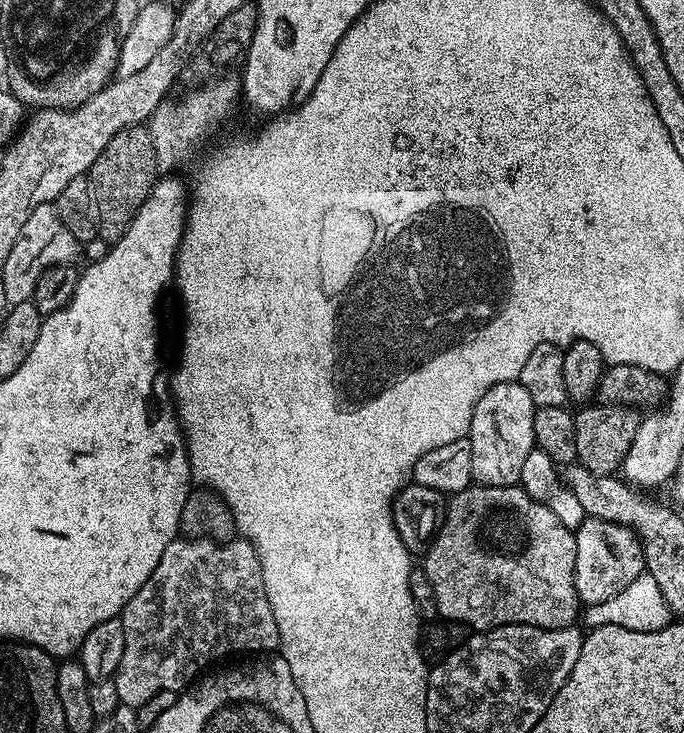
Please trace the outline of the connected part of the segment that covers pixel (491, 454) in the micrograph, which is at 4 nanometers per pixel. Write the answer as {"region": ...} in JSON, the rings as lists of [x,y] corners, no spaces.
{"region":[[[518,382],[495,384],[478,398],[467,434],[472,451],[472,478],[486,486],[519,485],[526,454],[536,447],[534,438],[534,414],[536,403],[530,398],[526,386]]]}

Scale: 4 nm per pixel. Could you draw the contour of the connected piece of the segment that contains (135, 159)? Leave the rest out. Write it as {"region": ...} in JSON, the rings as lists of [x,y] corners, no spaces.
{"region":[[[144,124],[118,130],[118,134],[114,134],[110,142],[106,142],[102,154],[98,154],[90,169],[94,197],[98,204],[97,237],[113,245],[118,243],[122,234],[126,234],[142,202],[146,202],[157,182],[156,168],[158,169],[158,161],[152,134]]]}

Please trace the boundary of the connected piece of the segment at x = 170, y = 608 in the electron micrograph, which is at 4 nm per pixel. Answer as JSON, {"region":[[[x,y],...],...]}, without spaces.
{"region":[[[191,538],[172,540],[170,546],[166,546],[166,550],[162,550],[162,558],[158,558],[158,566],[154,566],[154,574],[150,574],[150,578],[146,578],[142,590],[138,590],[138,594],[134,594],[134,598],[130,598],[130,602],[124,607],[122,619],[126,630],[126,650],[122,650],[122,662],[118,662],[118,670],[114,681],[117,686],[119,703],[134,709],[140,708],[146,702],[150,702],[150,698],[154,698],[154,694],[162,694],[163,692],[179,693],[189,687],[205,671],[203,668],[207,664],[214,663],[219,656],[232,656],[235,652],[272,654],[280,646],[278,626],[274,622],[274,614],[270,610],[270,602],[266,598],[260,559],[251,542],[243,538],[237,538],[225,544],[215,544],[213,540],[193,540]]]}

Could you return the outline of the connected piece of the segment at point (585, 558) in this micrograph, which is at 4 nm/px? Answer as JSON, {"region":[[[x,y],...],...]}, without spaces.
{"region":[[[593,516],[587,517],[576,533],[576,557],[574,558],[574,586],[581,605],[606,602],[608,598],[614,598],[614,594],[626,590],[634,578],[638,578],[645,571],[644,551],[640,548],[640,541],[626,526],[611,524],[605,520],[599,520]]]}

